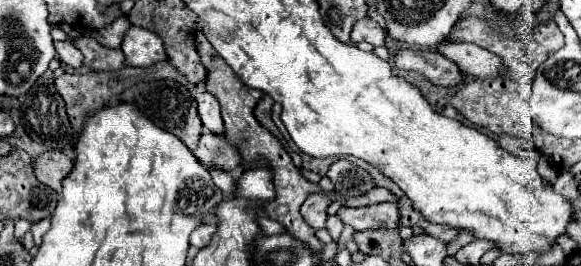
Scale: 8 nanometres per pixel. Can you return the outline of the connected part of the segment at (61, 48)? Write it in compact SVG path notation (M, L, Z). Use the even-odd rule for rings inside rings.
M55 42L55 50L59 54L59 60L69 68L81 68L83 66L83 54L75 48L73 42Z

